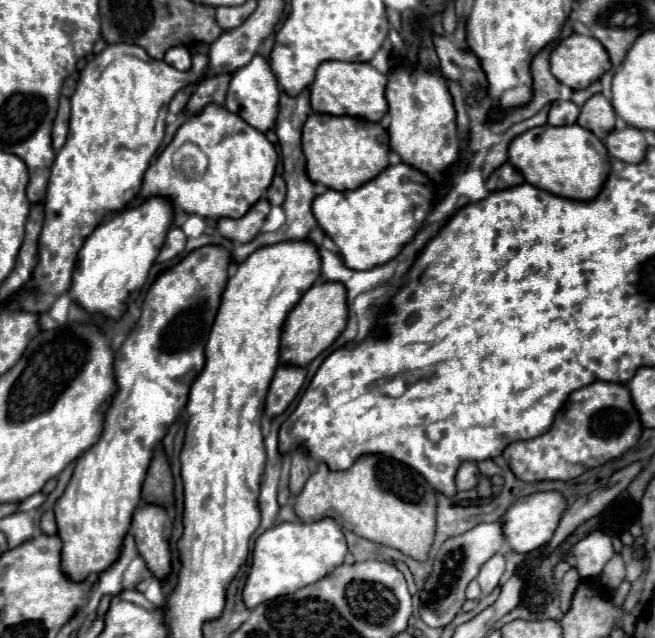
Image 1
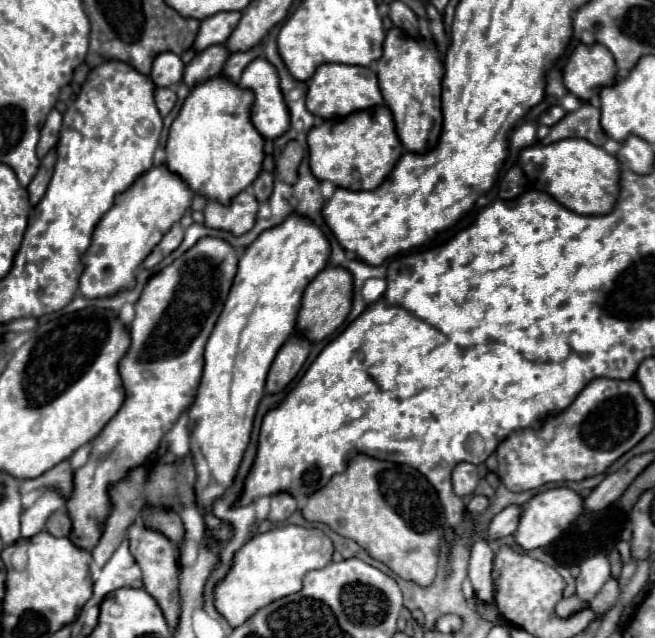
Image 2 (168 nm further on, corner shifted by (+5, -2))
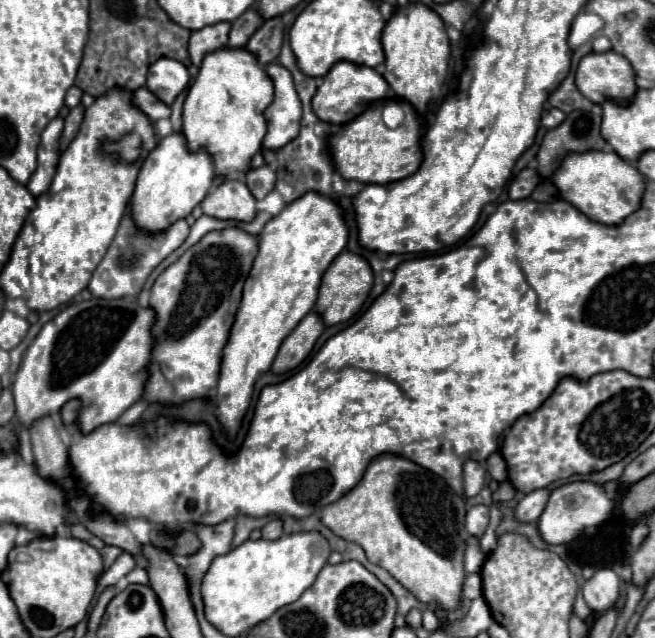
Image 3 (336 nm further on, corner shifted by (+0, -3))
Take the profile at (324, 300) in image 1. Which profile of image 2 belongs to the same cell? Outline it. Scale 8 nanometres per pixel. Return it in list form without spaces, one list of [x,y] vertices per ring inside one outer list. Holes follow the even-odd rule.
[[[328,265],[326,269],[322,269],[304,291],[296,329],[302,335],[306,335],[306,339],[310,339],[310,341],[322,341],[324,337],[332,335],[346,321],[346,317],[350,313],[352,287],[354,287],[352,273],[348,273],[348,269],[340,269],[336,265]]]

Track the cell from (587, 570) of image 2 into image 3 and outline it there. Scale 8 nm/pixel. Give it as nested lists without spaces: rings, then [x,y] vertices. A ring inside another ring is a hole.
[[[599,568],[585,584],[583,598],[593,612],[607,610],[617,602],[619,596],[619,576],[611,568]]]

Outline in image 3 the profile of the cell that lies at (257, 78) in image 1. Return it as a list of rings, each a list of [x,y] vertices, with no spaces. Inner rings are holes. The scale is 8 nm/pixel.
[[[271,62],[265,66],[265,72],[273,80],[275,98],[265,110],[267,136],[263,138],[263,146],[269,150],[279,150],[299,134],[301,102],[289,70],[277,62]]]

